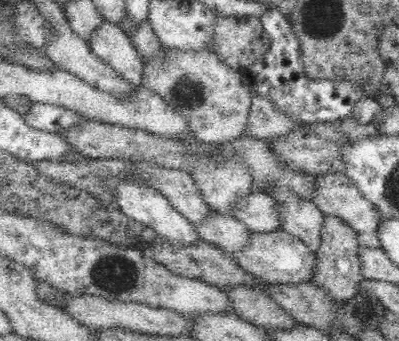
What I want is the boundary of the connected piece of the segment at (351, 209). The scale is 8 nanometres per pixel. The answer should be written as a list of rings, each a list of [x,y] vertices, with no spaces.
[[[346,175],[318,176],[312,202],[323,212],[324,216],[337,216],[351,226],[355,230],[360,245],[382,249],[379,239],[379,226],[382,224],[380,211],[367,198],[363,197],[356,184]]]

